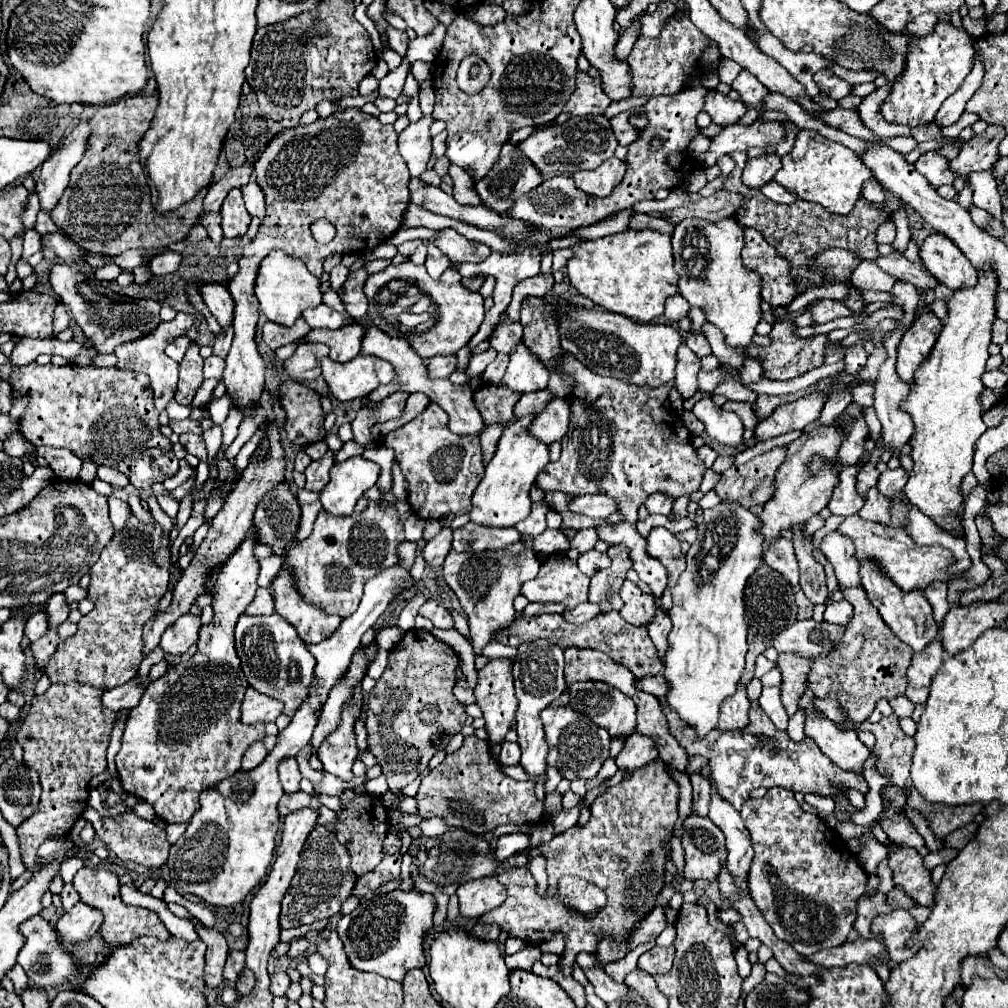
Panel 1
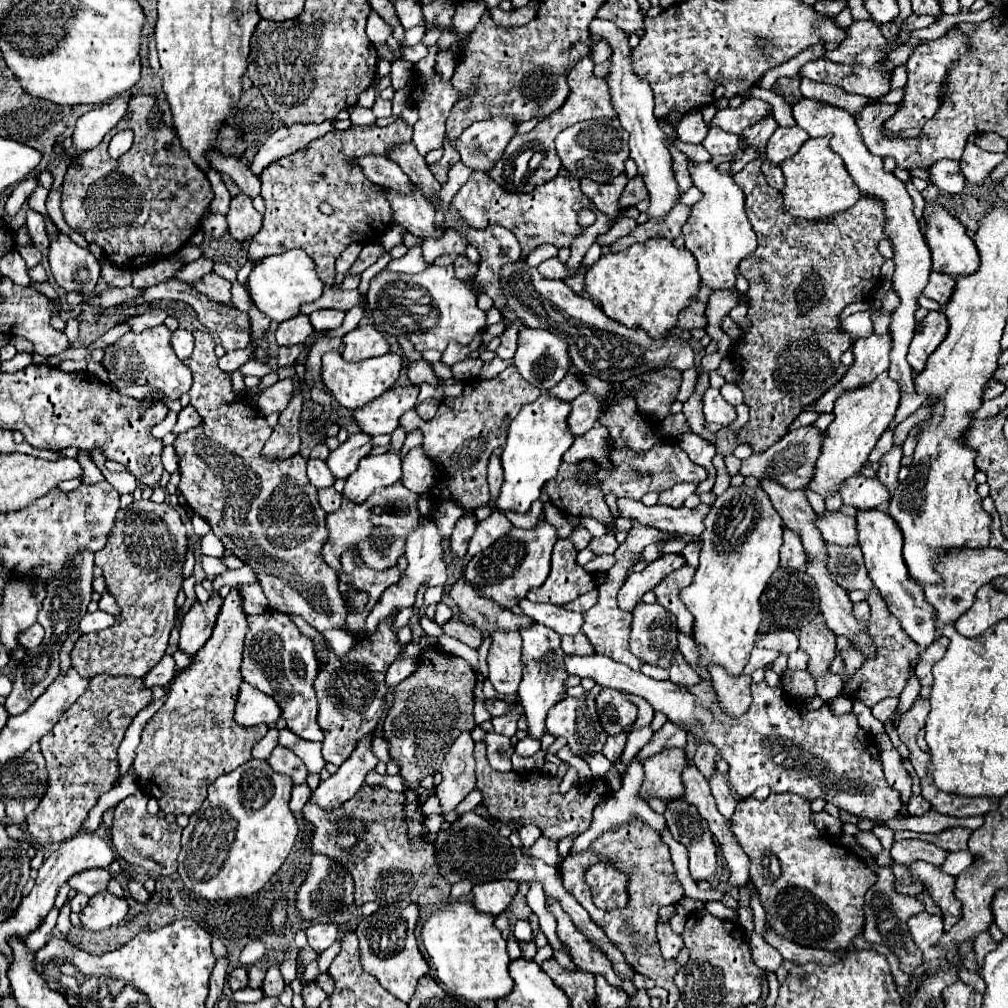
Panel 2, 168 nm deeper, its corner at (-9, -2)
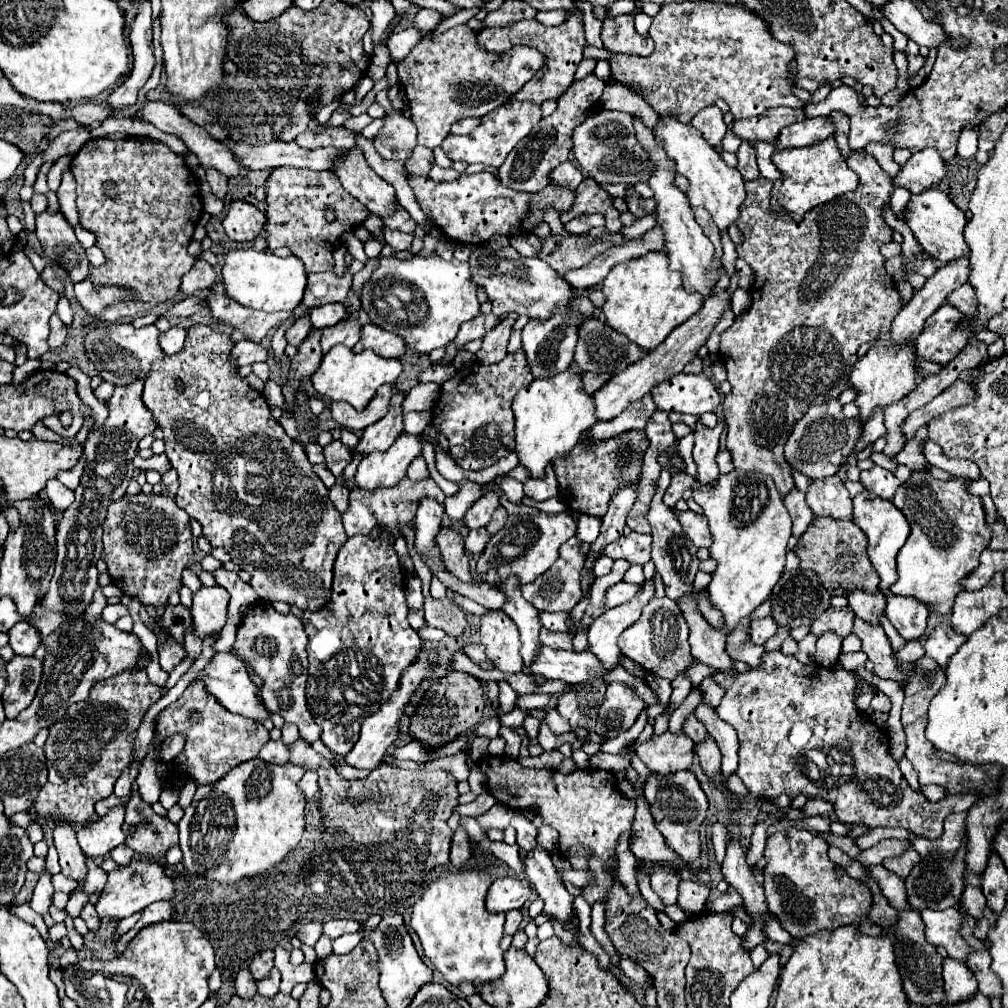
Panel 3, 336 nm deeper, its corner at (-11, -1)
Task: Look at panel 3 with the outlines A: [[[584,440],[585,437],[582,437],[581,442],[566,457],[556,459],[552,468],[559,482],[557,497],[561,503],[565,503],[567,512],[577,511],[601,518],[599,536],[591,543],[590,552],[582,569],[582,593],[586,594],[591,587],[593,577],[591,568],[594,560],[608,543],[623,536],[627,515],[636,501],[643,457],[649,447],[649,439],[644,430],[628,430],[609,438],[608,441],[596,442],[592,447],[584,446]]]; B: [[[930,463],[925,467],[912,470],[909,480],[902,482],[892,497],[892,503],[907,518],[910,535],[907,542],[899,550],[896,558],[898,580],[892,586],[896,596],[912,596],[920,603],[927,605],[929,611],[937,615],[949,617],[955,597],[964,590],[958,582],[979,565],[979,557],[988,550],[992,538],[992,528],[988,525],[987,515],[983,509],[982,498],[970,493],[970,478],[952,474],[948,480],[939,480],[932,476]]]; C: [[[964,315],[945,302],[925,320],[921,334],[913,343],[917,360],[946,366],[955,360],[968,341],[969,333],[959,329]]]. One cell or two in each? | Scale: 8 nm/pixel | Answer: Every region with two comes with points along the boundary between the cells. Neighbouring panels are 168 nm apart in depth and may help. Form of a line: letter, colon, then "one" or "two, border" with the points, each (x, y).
A: two, border (638, 480), (628, 485), (621, 485), (613, 493), (608, 500), (607, 510), (601, 518)
B: one
C: one

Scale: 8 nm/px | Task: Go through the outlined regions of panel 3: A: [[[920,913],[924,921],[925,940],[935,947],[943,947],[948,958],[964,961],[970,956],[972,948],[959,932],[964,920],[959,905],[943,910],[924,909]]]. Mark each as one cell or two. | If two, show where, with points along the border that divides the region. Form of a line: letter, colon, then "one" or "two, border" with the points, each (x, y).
A: one

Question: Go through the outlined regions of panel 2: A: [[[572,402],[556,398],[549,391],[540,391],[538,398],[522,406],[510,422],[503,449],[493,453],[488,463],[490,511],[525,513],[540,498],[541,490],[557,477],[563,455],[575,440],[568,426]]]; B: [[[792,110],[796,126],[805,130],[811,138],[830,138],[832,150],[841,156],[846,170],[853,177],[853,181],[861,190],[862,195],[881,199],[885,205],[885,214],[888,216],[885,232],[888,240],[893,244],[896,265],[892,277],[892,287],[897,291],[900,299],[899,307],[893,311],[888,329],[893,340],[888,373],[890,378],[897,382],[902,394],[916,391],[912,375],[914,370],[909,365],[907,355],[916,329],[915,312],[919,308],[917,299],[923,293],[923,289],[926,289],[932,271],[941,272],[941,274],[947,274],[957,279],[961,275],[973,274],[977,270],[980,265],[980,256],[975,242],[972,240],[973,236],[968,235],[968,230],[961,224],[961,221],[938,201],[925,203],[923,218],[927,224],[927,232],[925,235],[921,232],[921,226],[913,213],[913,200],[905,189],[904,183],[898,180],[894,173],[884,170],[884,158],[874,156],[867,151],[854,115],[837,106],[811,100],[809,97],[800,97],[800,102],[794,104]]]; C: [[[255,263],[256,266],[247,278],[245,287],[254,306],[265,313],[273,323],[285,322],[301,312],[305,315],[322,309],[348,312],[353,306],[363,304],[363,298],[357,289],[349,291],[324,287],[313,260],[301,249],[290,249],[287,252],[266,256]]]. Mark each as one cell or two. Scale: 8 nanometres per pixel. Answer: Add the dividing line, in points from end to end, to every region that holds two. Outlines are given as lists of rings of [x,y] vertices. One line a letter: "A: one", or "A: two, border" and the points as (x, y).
A: two, border (502, 449), (500, 461), (503, 480), (500, 492), (495, 500), (496, 510)
B: two, border (925, 235), (930, 250), (932, 270)
C: two, border (324, 287), (320, 296), (313, 301), (305, 303), (300, 308), (301, 311)

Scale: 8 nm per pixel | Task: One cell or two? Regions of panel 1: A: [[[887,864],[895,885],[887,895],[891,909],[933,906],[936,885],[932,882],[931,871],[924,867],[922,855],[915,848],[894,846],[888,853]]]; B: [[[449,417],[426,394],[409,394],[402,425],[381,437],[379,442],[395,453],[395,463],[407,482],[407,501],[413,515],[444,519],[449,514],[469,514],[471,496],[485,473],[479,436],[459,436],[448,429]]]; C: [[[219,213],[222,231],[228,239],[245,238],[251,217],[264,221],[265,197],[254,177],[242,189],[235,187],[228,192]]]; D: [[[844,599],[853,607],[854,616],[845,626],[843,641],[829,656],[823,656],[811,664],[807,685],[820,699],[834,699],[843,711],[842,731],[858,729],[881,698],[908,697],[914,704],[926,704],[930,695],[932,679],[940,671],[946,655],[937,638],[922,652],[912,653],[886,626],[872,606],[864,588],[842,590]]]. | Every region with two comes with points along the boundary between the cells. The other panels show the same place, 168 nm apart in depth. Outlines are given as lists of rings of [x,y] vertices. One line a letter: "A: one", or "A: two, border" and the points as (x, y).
A: two, border (895, 887), (901, 887), (917, 904)
B: two, border (431, 402), (420, 413), (402, 425)
C: two, border (241, 189), (244, 207), (251, 216)
D: two, border (913, 653), (906, 670), (907, 683), (905, 695)

